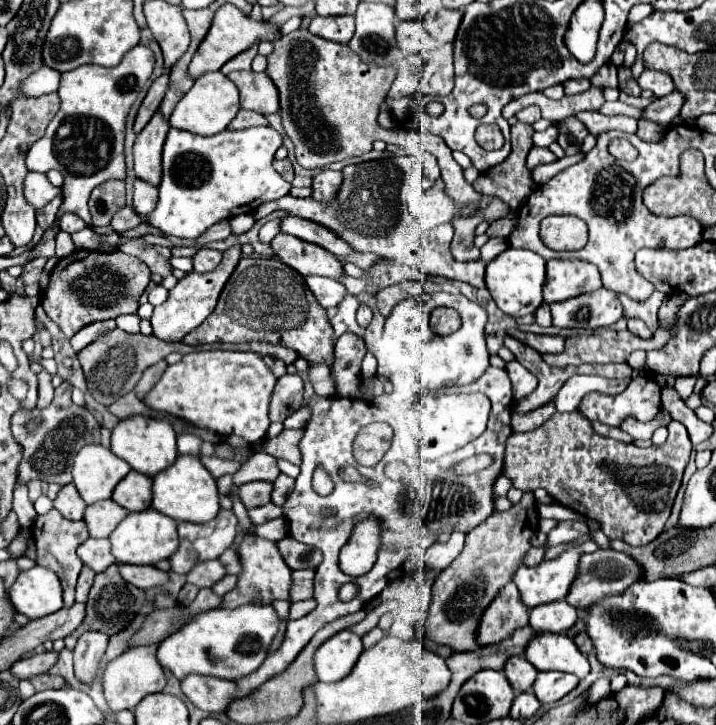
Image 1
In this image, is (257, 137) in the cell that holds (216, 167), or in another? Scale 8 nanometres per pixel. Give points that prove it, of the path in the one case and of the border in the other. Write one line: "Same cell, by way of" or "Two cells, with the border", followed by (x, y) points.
Same cell, by way of (228, 161)

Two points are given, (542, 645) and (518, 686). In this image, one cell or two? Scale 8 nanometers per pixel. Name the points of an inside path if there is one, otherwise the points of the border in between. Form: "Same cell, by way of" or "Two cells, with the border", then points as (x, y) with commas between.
Two cells, with the border (524, 655), (524, 657), (531, 664), (533, 664), (533, 666), (537, 668), (537, 670), (540, 671)

